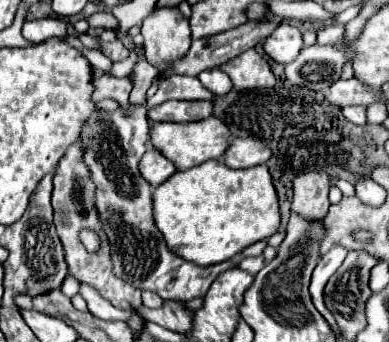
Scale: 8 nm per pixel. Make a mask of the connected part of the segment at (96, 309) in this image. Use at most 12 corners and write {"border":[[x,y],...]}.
{"border":[[81,284],[89,312],[101,320],[131,318],[132,310],[113,308],[89,284]]}

